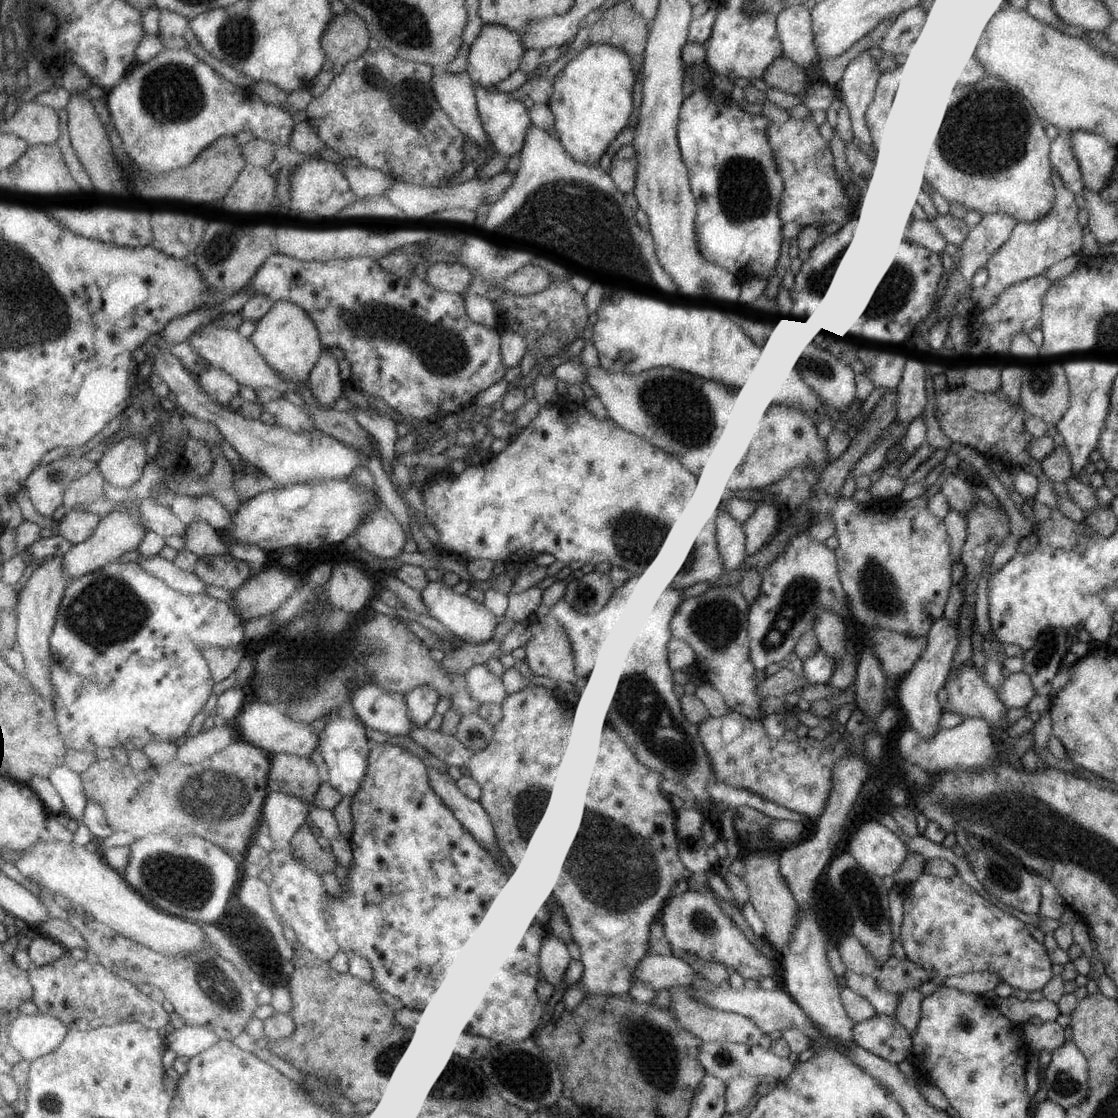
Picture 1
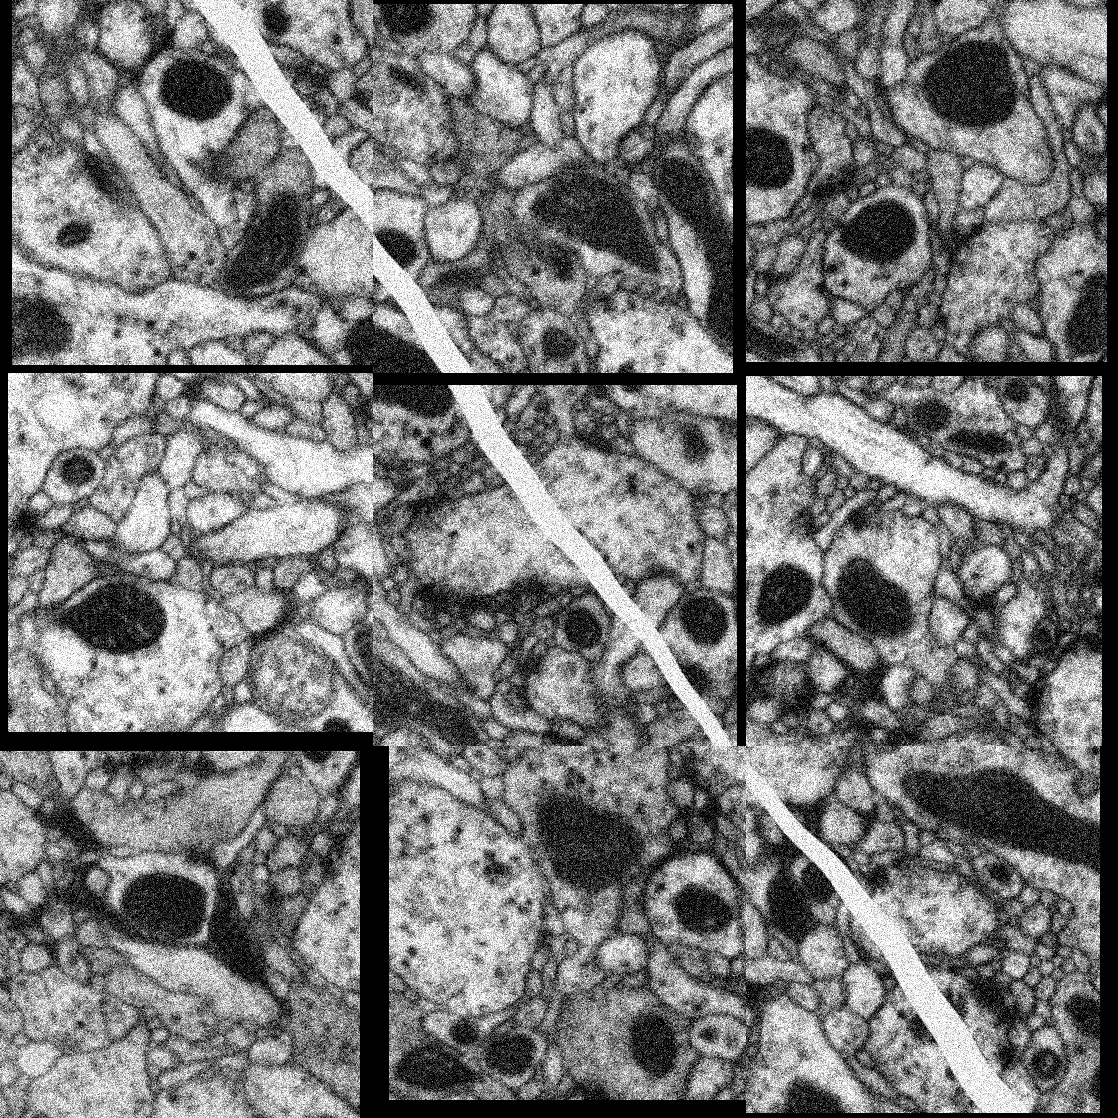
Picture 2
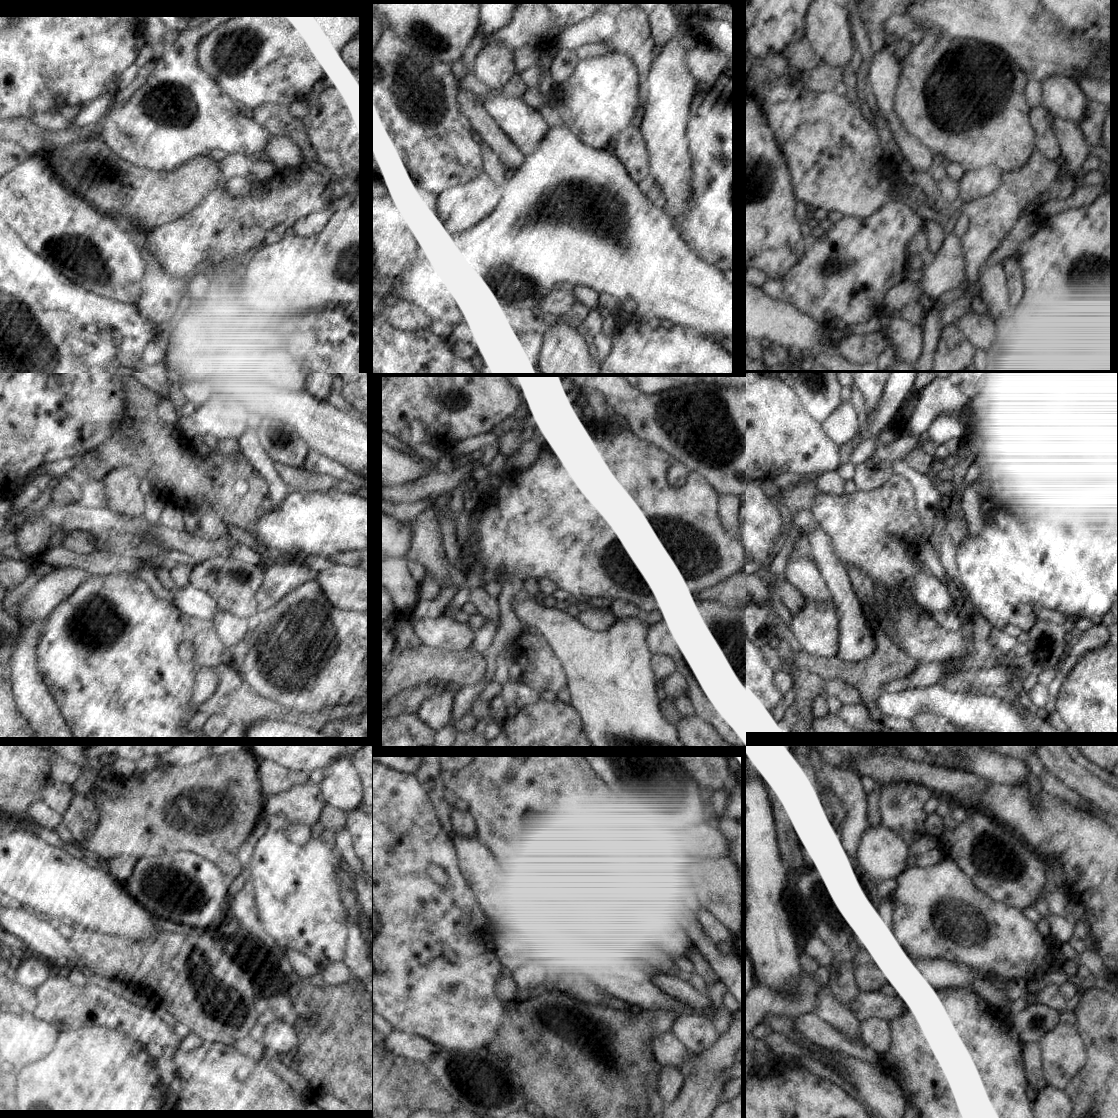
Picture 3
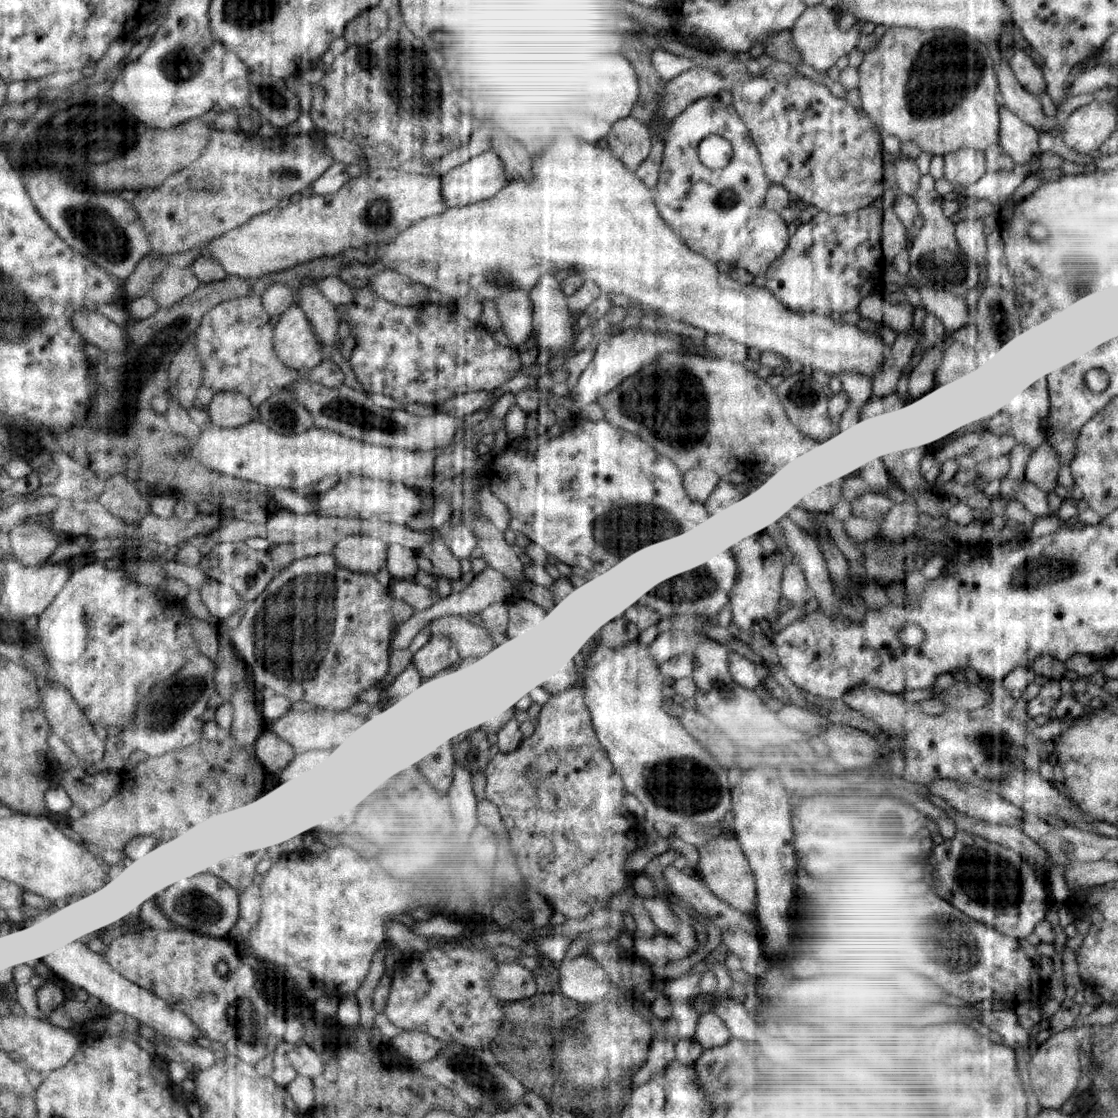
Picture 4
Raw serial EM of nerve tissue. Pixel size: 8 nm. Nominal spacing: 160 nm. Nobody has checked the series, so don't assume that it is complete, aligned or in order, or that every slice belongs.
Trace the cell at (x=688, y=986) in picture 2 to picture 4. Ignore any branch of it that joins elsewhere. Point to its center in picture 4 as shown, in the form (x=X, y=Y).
(x=712, y=1033)

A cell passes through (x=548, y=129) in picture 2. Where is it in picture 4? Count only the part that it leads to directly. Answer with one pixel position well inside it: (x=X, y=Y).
(x=582, y=213)

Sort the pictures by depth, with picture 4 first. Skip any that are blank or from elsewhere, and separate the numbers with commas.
4, 3, 1, 2

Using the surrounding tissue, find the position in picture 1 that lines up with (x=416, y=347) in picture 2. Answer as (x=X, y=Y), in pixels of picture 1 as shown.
(x=424, y=311)

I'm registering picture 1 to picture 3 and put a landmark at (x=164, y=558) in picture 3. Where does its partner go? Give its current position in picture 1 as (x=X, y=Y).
(x=168, y=546)

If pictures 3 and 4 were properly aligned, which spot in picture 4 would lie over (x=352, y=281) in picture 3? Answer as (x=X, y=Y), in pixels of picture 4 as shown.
(x=369, y=242)

